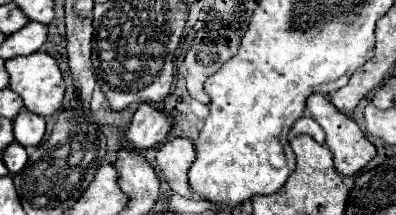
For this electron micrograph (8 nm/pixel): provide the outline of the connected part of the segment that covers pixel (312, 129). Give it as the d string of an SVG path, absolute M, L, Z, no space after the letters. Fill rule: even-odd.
M302 116L300 120L296 120L296 124L290 130L292 136L300 136L300 134L308 134L312 136L318 144L324 144L324 130L320 128L320 124L314 122L314 118L310 116Z

